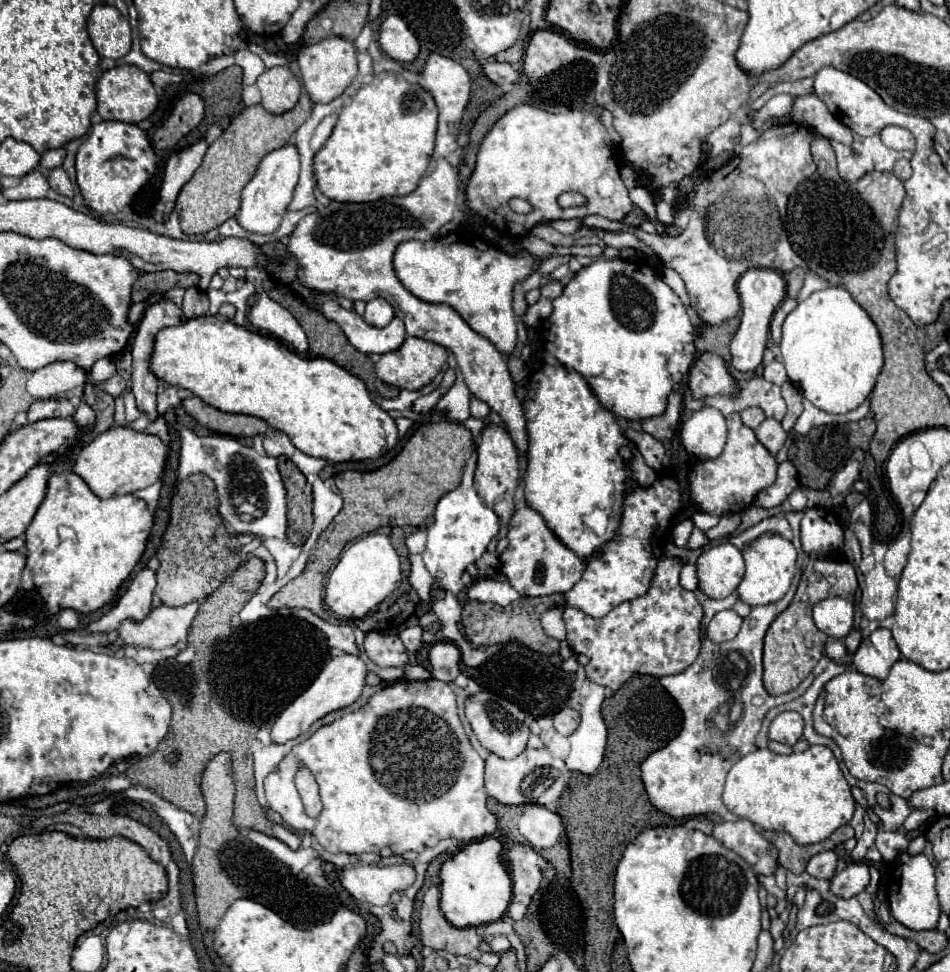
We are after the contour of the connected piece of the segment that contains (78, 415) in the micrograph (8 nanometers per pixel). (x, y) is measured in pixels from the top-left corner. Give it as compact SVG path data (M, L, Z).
M85 402L75 410L75 414L73 414L73 420L85 430L85 428L89 428L89 426L93 426L93 422L95 422L95 412L91 410L91 406L87 406Z

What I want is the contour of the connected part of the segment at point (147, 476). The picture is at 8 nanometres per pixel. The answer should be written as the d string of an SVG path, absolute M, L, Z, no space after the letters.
M113 426L99 434L77 454L73 472L79 474L99 498L111 498L117 494L131 494L155 484L163 474L165 460L167 448L159 436L137 432L131 426Z

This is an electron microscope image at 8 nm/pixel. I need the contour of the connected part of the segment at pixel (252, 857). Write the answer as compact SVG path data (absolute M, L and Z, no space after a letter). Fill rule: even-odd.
M227 752L217 754L205 768L201 778L201 790L207 802L207 812L201 822L199 848L193 860L193 880L195 880L195 900L199 920L221 920L227 908L239 898L253 898L265 904L289 924L297 928L311 928L325 922L339 910L339 900L335 894L307 884L305 880L291 874L291 870L267 850L255 846L249 838L241 836L233 826L233 796L235 786L231 778L231 756Z

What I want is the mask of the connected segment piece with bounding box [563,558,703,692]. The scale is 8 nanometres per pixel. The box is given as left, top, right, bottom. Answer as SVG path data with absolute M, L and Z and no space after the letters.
M663 558L657 566L653 584L649 592L637 600L623 602L621 606L613 608L605 618L591 618L579 608L567 606L563 612L563 622L567 628L567 642L575 654L585 654L589 658L589 664L585 666L587 678L599 686L611 688L617 692L633 674L651 674L655 678L681 674L685 668L689 668L695 658L699 656L701 648L701 618L703 608L693 592L681 588L679 574L681 574L683 562L677 558Z

